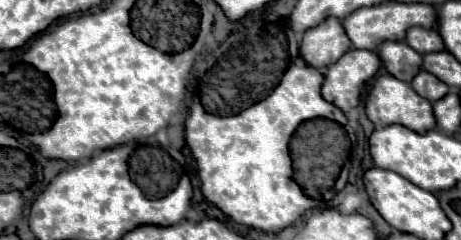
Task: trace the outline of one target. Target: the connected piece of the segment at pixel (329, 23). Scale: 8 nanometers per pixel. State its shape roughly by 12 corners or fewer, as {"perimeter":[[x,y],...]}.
{"perimeter":[[334,17],[308,29],[298,45],[314,69],[336,63],[350,39]]}

